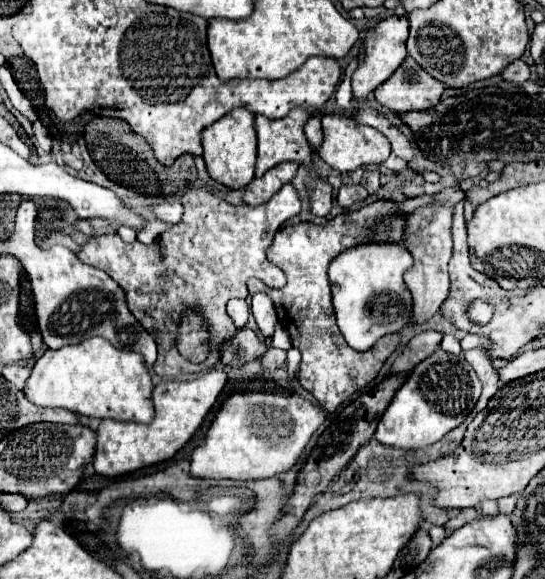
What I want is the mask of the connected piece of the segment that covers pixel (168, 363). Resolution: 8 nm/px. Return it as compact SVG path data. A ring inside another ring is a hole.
M287 183L285 187L281 187L267 203L257 205L257 207L247 207L247 205L231 205L223 199L219 199L217 195L205 191L205 189L189 189L183 199L181 199L183 207L185 207L185 215L183 221L161 233L151 247L141 245L139 241L135 241L133 245L123 243L115 233L113 235L99 235L99 237L91 237L81 251L77 253L83 263L93 265L101 271L105 271L113 281L117 281L125 295L127 295L127 305L131 309L131 313L137 317L137 321L153 335L153 331L159 331L159 357L153 365L155 373L161 377L177 377L177 375L189 375L189 373L203 373L207 369L211 369L217 359L219 359L219 343L225 337L231 337L235 333L235 323L231 321L231 317L225 311L225 305L231 297L247 297L247 279L257 277L261 281L265 281L269 287L283 287L285 285L285 273L275 267L273 263L267 261L267 249L275 237L275 233L279 231L279 227L295 217L301 211L301 199L299 199L299 191ZM185 311L201 311L203 313L203 323L207 327L209 333L209 357L203 363L189 363L187 359L183 359L175 347L175 337L177 337L177 327L181 323L181 317Z

